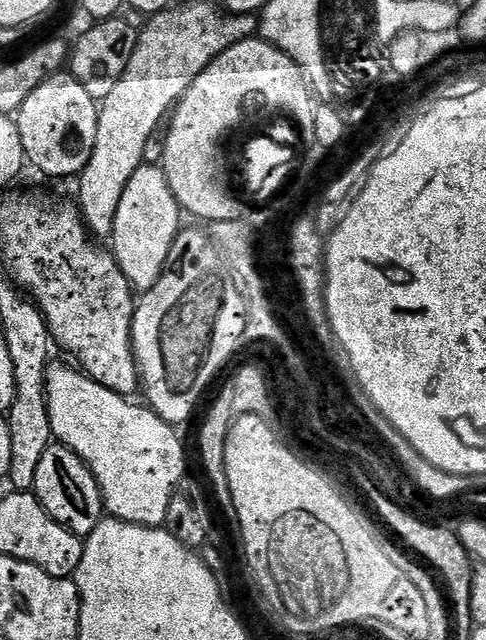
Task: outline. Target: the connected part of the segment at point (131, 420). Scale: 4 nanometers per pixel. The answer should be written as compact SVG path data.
M52 361L45 371L53 440L69 447L90 469L100 486L105 512L111 518L163 528L166 509L184 475L184 447L176 436L177 428L158 417L151 407L139 407L131 398L98 385L98 381L72 367Z

